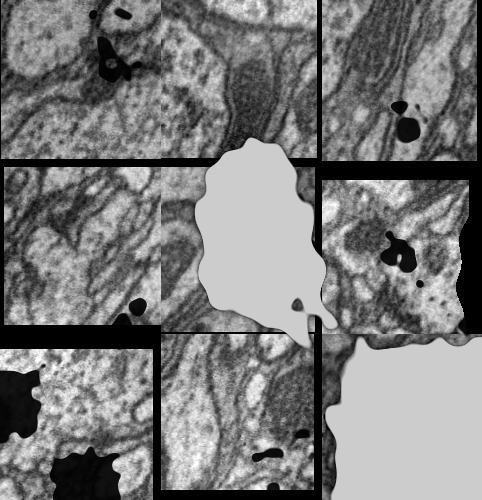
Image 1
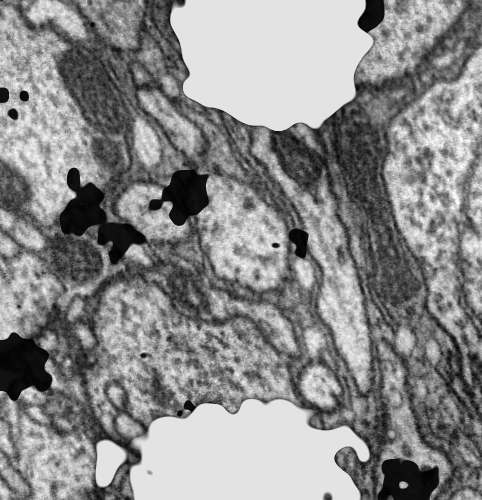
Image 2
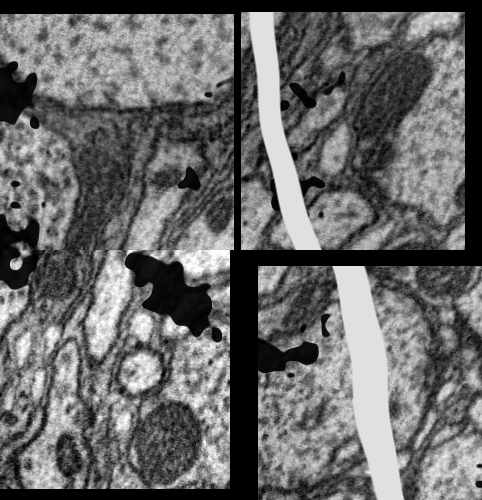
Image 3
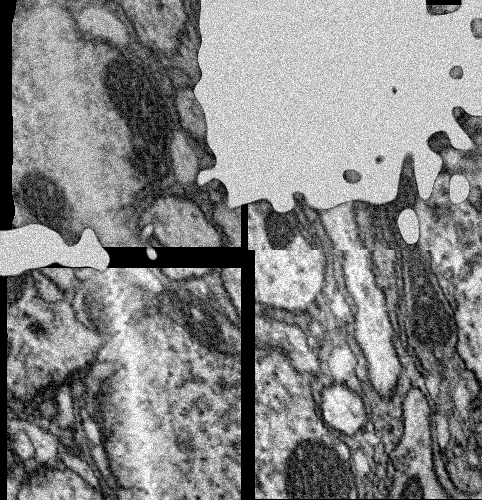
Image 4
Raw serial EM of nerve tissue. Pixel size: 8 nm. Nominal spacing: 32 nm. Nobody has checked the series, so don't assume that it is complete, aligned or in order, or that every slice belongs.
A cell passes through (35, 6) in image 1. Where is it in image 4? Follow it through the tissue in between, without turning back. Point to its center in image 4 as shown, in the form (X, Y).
(280, 263)

